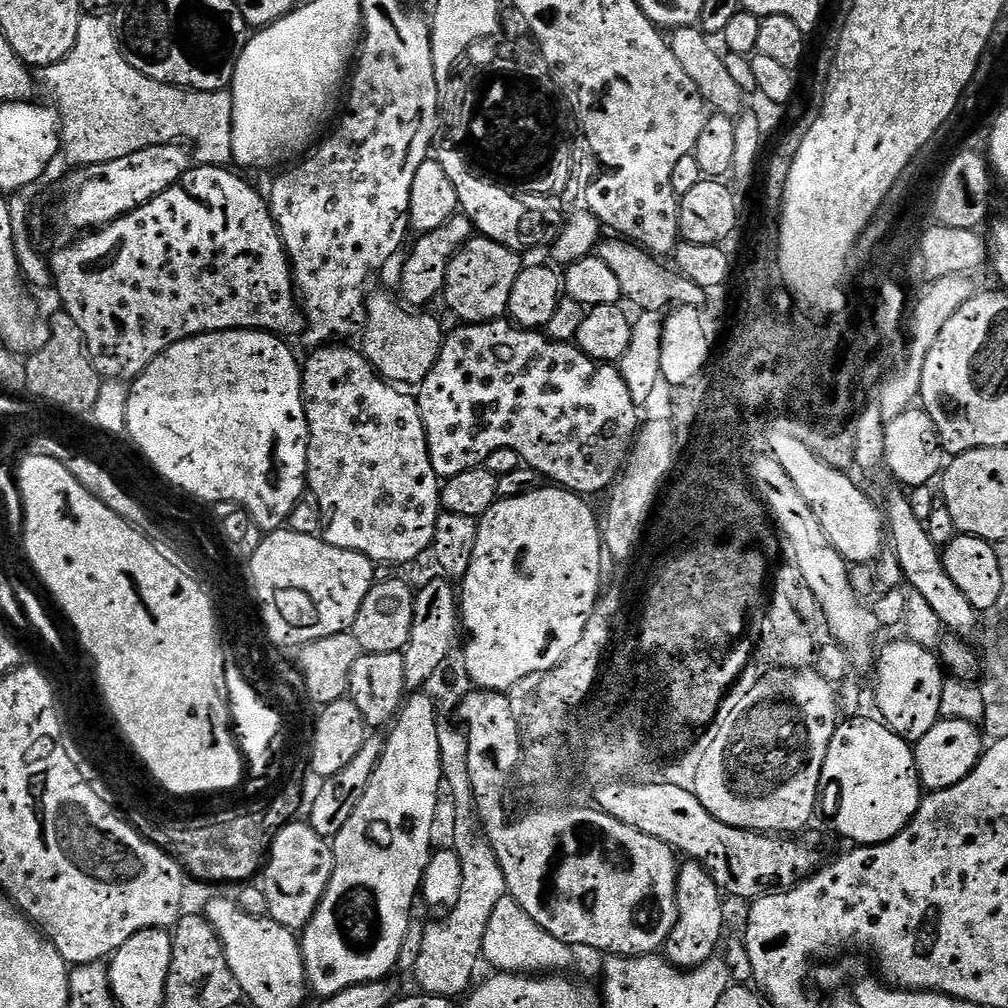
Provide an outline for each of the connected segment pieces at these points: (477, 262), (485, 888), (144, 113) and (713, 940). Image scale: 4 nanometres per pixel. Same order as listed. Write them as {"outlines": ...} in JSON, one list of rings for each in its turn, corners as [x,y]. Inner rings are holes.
{"outlines":[[[[477,235],[468,241],[448,264],[444,279],[442,300],[466,324],[484,324],[487,320],[499,320],[508,311],[510,292],[522,269],[521,257],[498,242]]],[[[471,803],[457,806],[452,840],[456,843],[453,844],[454,851],[464,867],[464,889],[455,908],[445,915],[448,916],[445,920],[436,920],[425,926],[424,937],[420,940],[420,953],[416,956],[416,984],[423,995],[455,1001],[456,996],[463,997],[473,987],[474,962],[481,958],[487,923],[490,922],[494,906],[507,893],[508,883]]],[[[100,14],[104,16],[88,16],[81,15],[80,25],[78,26],[78,42],[74,42],[74,50],[70,50],[70,54],[66,58],[62,58],[62,62],[51,64],[49,68],[43,69],[44,84],[42,80],[42,88],[52,95],[51,103],[54,105],[55,111],[58,113],[58,123],[62,133],[62,152],[66,157],[72,160],[85,160],[85,165],[103,164],[106,160],[114,158],[126,158],[126,154],[134,154],[138,150],[142,150],[146,146],[154,146],[155,144],[170,144],[173,142],[189,142],[188,140],[197,140],[204,148],[209,148],[212,152],[225,151],[226,145],[232,139],[232,97],[227,91],[222,92],[193,92],[186,88],[176,88],[173,84],[163,84],[154,78],[146,78],[146,74],[136,72],[134,66],[130,66],[130,62],[126,62],[126,58],[122,54],[122,50],[116,41],[116,29],[114,20],[111,15]]],[[[695,862],[680,864],[678,878],[678,922],[664,943],[662,952],[671,964],[685,970],[698,968],[717,955],[726,936],[726,923],[723,920],[725,897],[711,874]],[[725,932],[725,934],[724,934]]]]}

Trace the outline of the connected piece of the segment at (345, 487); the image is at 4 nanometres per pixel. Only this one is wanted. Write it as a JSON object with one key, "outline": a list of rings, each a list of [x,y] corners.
{"outline":[[[320,346],[305,359],[302,364],[304,373],[304,403],[306,405],[306,418],[308,419],[308,488],[318,494],[318,506],[322,506],[324,530],[322,539],[330,546],[350,550],[362,554],[368,560],[380,566],[393,566],[392,564],[411,565],[421,555],[427,553],[432,546],[434,526],[438,522],[442,505],[440,503],[441,477],[437,476],[434,466],[430,462],[428,453],[428,439],[424,423],[420,417],[420,405],[415,395],[407,396],[407,391],[401,390],[397,385],[387,381],[369,362],[363,351],[348,346]]]}

